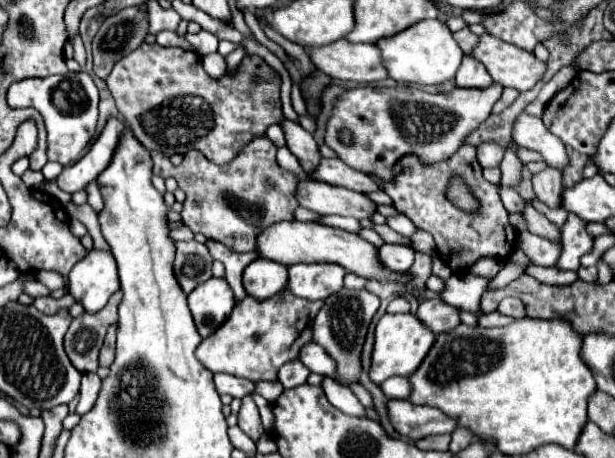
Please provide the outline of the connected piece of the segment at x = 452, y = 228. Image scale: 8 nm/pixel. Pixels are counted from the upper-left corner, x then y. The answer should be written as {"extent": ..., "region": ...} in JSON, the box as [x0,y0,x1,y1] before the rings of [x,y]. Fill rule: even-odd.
{"extent":[384,144,518,274],"region":[[[464,144],[450,160],[432,166],[422,166],[416,156],[404,156],[394,166],[394,184],[386,184],[384,190],[400,214],[408,216],[416,228],[422,228],[434,236],[438,256],[446,262],[452,274],[468,270],[480,258],[504,260],[516,248],[518,232],[512,228],[508,212],[502,206],[498,194],[500,186],[494,186],[482,178],[482,166],[476,160],[476,148],[470,144]],[[450,176],[458,176],[464,180],[464,184],[470,184],[470,192],[474,192],[482,204],[478,212],[462,212],[460,208],[454,208],[450,200],[446,200],[446,184],[450,184]]]}

